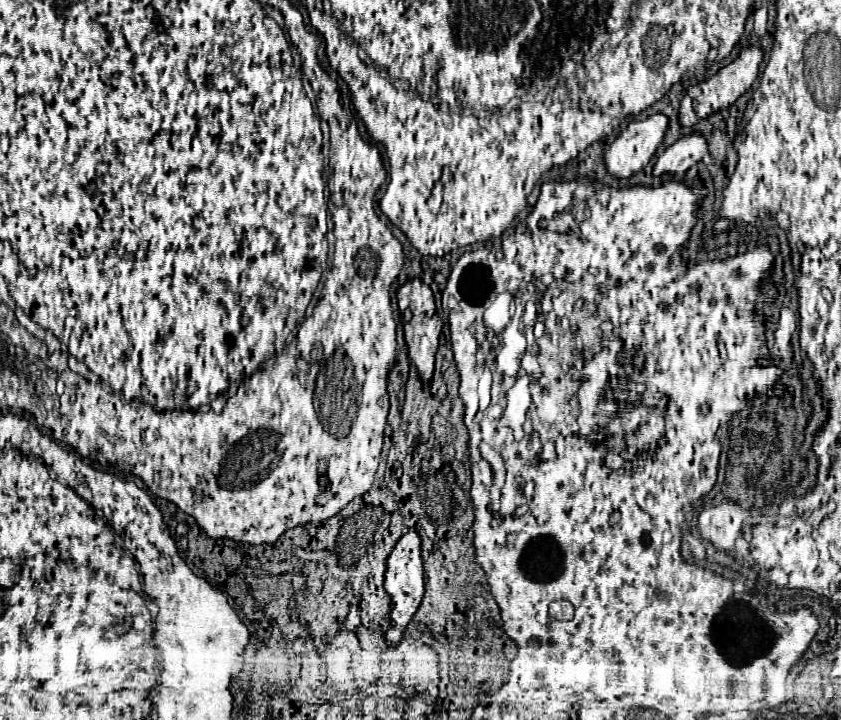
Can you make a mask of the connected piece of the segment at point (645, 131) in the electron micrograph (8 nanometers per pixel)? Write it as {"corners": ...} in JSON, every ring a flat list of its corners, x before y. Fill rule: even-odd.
{"corners":[[653,114,645,120,631,122,619,138,605,152,605,166,615,178,629,178,637,174,653,158,655,150,665,138,669,118]]}

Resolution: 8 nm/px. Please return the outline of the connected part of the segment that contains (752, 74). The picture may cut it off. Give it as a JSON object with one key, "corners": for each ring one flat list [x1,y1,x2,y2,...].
{"corners":[[749,46,731,64,723,66,715,76,707,78,705,82,699,82,695,86,689,86,685,92,685,98,681,100,681,112,679,112,681,126,693,126,701,118,705,118,705,116,709,116,721,108,729,108,741,94,745,94,751,88,751,84,755,82,755,78,759,74,761,62,763,62,763,48,761,46]]}

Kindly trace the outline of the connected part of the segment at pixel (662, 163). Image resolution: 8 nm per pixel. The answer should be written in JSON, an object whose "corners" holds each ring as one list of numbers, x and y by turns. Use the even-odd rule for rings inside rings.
{"corners":[[701,132,681,136,673,146,669,146,657,160,653,174,685,174,707,154,707,140]]}

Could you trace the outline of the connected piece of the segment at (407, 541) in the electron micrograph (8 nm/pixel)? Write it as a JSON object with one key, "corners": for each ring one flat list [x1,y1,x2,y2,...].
{"corners":[[411,528,407,530,391,550,387,558,387,570,385,570,385,592,391,596,391,614,389,614,389,628,385,632,385,638,389,644,397,644,403,638,403,630,417,612,421,600,423,600,423,560,421,560,421,538]]}

